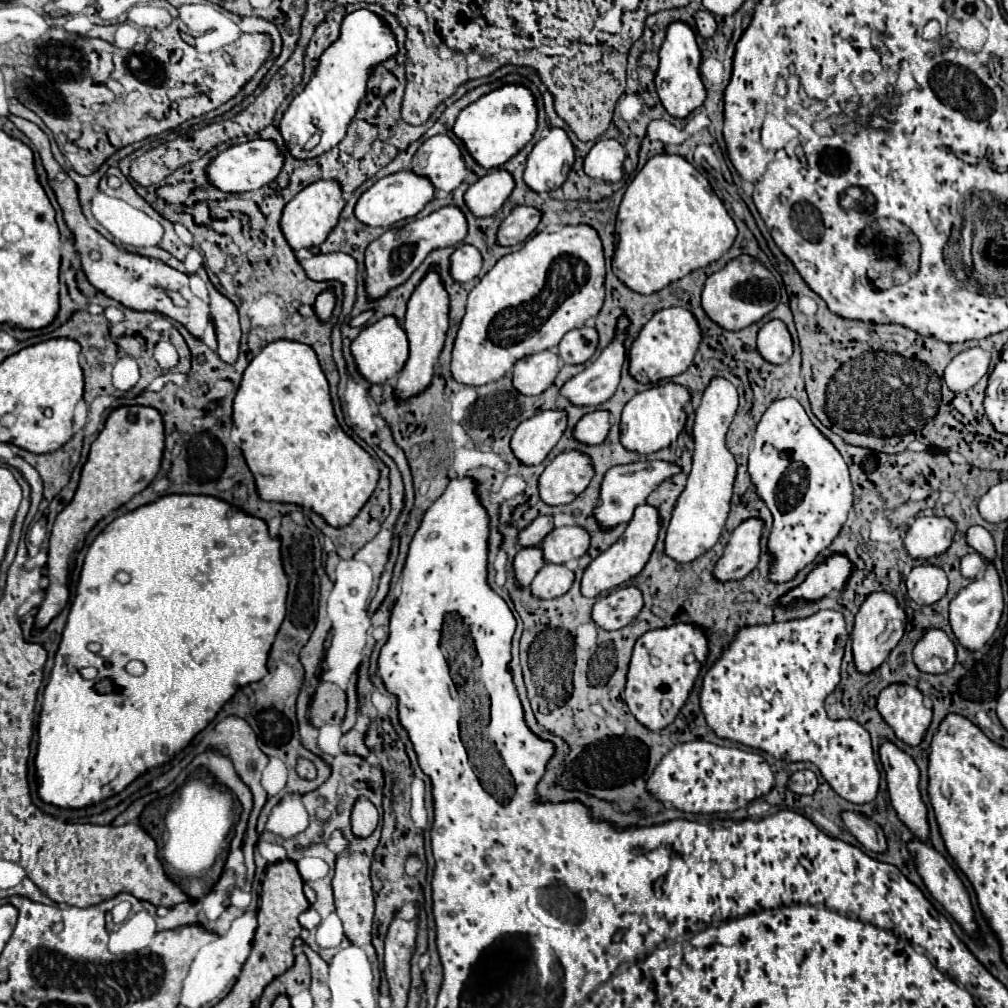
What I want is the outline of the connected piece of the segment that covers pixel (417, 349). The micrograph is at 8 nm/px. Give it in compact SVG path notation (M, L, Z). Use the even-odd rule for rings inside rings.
M432 265L408 301L404 331L410 341L410 357L398 375L398 381L394 387L396 397L408 399L408 397L424 391L430 385L432 375L434 375L434 365L438 361L438 355L440 355L444 339L446 339L448 311L450 311L450 297L446 293L446 287L442 285L442 277L440 277L438 269L434 269L434 265Z

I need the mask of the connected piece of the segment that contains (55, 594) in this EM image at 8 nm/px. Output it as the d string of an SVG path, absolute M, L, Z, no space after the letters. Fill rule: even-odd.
M132 405L132 407L118 407L110 413L104 429L100 431L100 435L90 447L90 455L86 465L82 467L82 477L74 499L56 517L56 523L52 527L50 551L46 563L46 575L50 583L46 587L46 597L36 615L36 629L46 627L66 607L70 599L70 591L66 585L70 559L82 549L88 531L110 511L130 501L136 493L140 493L152 483L152 479L160 469L162 451L164 451L164 421L158 409ZM130 415L134 415L136 421L130 421L128 419Z

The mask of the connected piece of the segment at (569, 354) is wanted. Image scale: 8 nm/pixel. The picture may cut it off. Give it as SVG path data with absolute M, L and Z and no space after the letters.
M580 327L574 331L568 331L564 339L560 341L560 357L566 363L586 363L598 345L598 331L594 327Z

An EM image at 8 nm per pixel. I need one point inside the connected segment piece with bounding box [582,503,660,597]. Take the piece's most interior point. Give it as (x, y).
(627, 557)

